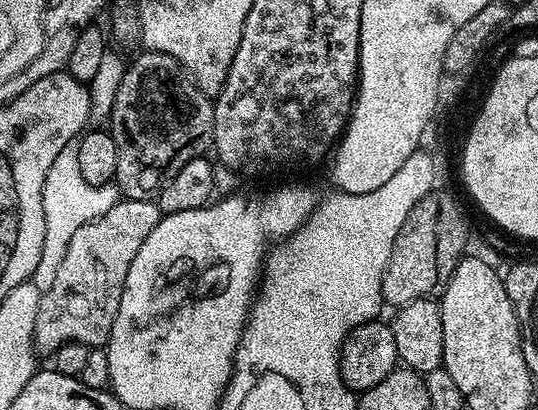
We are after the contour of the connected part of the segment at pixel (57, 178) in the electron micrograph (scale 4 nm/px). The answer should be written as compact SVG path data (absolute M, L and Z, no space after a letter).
M80 137L68 141L60 153L56 153L56 161L52 161L52 169L48 169L48 177L44 177L44 249L40 249L40 262L32 276L32 282L40 292L52 289L52 281L56 278L56 269L60 261L64 261L64 253L68 249L68 241L72 241L72 233L80 229L88 221L108 213L112 205L116 205L120 192L114 183L90 185L84 181L80 173Z

